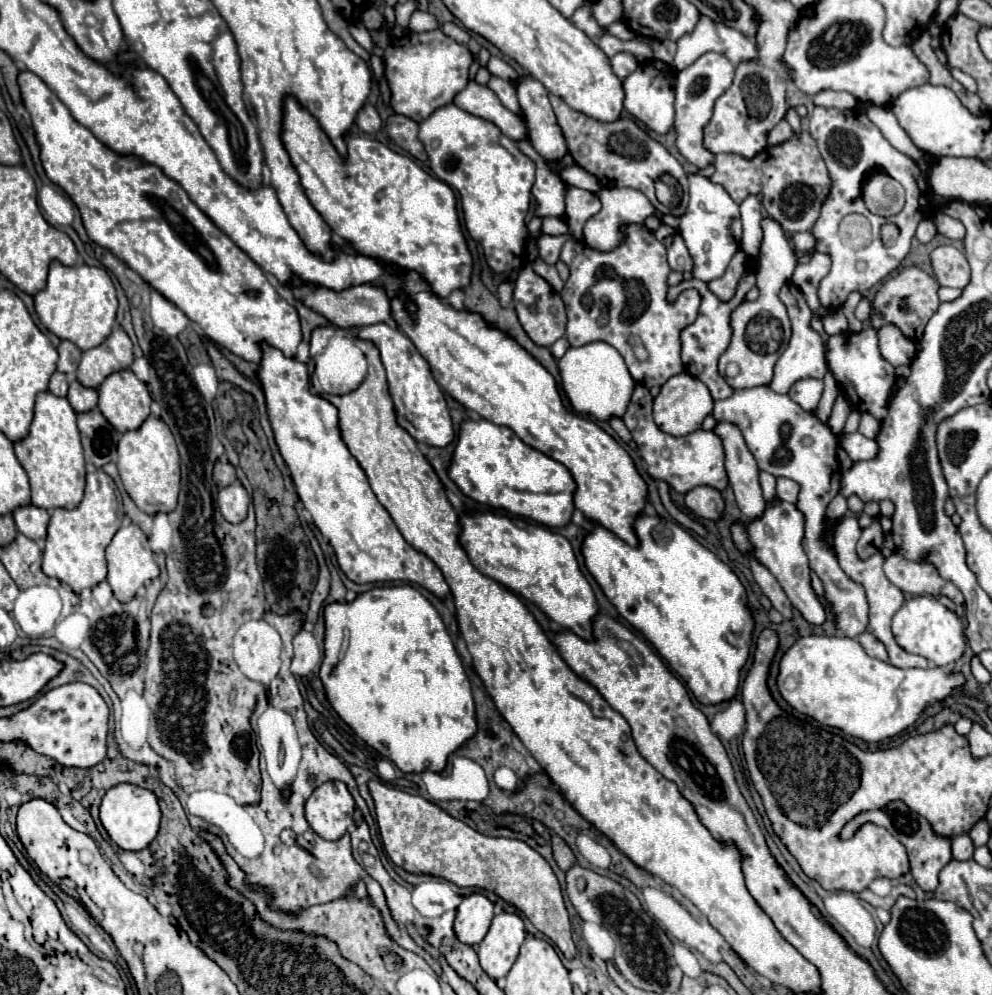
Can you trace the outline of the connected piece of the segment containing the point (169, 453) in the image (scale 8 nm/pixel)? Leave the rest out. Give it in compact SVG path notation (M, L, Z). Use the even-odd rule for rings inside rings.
M149 416L141 428L123 434L117 450L117 470L131 500L151 516L159 512L173 512L179 495L179 452L167 424Z

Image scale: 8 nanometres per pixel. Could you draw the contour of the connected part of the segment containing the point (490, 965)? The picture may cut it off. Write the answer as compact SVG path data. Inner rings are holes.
M501 912L493 918L491 928L479 944L477 956L481 968L493 978L505 978L517 960L519 946L525 940L525 926L517 914Z

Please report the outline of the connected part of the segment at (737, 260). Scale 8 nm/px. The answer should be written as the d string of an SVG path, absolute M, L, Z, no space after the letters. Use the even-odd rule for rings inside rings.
M739 250L739 252L733 256L731 264L727 266L727 272L725 272L719 280L711 280L711 282L707 284L708 288L719 300L727 302L727 300L731 300L731 298L735 296L737 282L741 280L743 272L745 272L745 254Z

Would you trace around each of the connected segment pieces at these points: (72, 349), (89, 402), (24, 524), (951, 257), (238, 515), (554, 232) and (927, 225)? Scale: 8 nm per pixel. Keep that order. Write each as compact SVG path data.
M63 340L57 350L59 350L57 370L63 372L63 374L75 372L77 366L79 366L79 360L81 360L81 350L73 342L67 342L67 340Z
M77 380L75 382L71 382L71 386L69 386L69 396L67 396L67 400L69 400L69 404L71 404L71 408L75 410L75 412L89 412L89 410L93 410L95 406L97 406L97 390L93 390L93 388L85 388L85 386L81 386Z
M23 506L13 512L17 530L25 534L31 540L41 540L47 536L47 524L49 524L49 512L35 506Z
M937 246L931 254L933 276L939 286L965 288L969 280L969 264L967 258L955 246Z
M239 480L219 492L219 508L227 522L231 524L243 522L247 518L247 506L249 506L249 494Z
M543 218L543 232L551 236L559 236L559 234L567 234L569 230L561 218Z
M925 218L925 220L921 220L921 222L919 222L917 232L915 232L915 238L917 238L919 242L929 242L929 240L933 240L933 236L935 236L935 234L937 234L935 224L933 224L929 218Z

